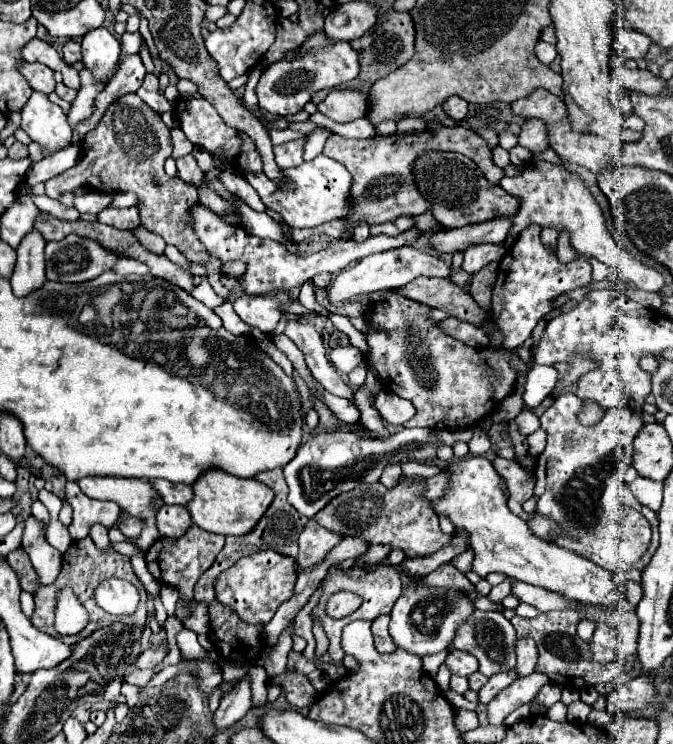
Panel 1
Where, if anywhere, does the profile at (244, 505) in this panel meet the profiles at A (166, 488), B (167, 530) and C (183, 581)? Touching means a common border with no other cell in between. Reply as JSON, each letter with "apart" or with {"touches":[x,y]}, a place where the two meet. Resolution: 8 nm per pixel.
{"A":{"touches":[192,495]},"B":{"touches":[189,514]},"C":{"touches":[208,530]}}

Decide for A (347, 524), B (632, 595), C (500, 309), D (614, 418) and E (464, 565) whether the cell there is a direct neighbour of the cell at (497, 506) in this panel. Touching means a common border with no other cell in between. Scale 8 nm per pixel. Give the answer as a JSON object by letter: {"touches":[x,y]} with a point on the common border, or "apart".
{"A":{"touches":[433,509]},"B":{"touches":[624,596]},"C":"apart","D":{"touches":[587,558]},"E":{"touches":[473,558]}}

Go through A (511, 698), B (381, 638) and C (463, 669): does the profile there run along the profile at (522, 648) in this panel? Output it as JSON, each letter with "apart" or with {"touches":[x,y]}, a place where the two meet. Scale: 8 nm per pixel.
{"A":{"touches":[526,675]},"B":"apart","C":"apart"}

